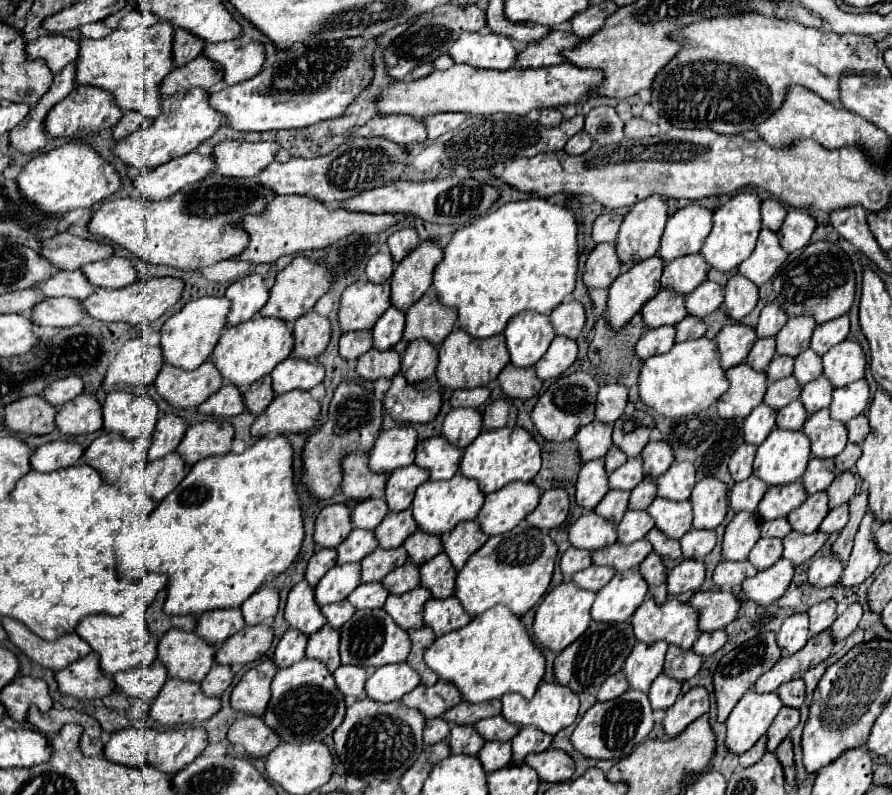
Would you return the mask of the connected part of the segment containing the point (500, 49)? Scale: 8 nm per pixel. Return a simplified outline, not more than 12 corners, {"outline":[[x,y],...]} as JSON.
{"outline":[[463,33],[453,63],[499,71],[519,51],[509,37]]}

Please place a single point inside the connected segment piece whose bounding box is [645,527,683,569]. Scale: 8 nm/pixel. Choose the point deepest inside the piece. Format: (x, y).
(669, 549)

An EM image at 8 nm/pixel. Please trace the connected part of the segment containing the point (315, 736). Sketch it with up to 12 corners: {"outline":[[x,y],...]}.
{"outline":[[323,661],[271,683],[265,723],[289,743],[323,741],[345,701]]}

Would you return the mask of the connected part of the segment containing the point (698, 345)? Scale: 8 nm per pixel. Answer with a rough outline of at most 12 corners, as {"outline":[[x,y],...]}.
{"outline":[[707,337],[643,361],[639,395],[665,417],[699,413],[727,389]]}

